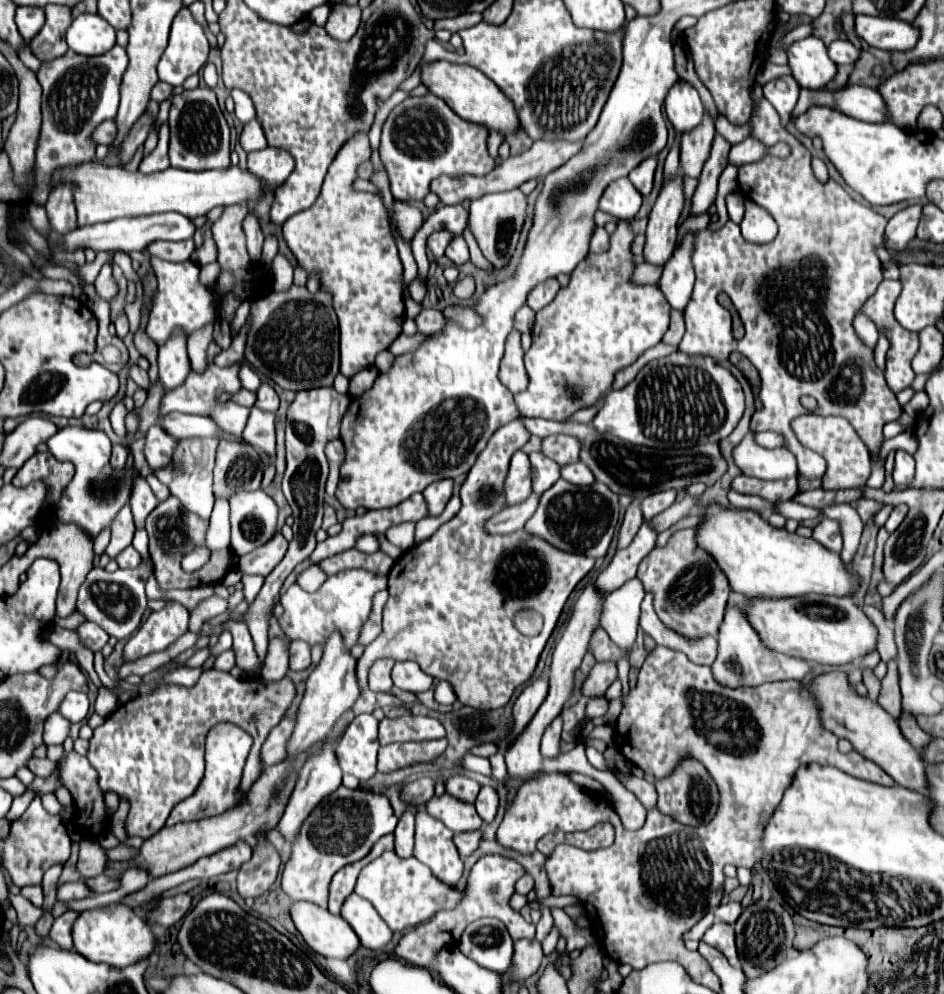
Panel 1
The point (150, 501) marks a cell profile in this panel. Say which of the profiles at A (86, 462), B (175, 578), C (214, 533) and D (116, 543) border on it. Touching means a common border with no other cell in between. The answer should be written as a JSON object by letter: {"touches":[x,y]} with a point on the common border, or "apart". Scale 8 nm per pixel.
{"A":{"touches":[133,488]},"B":{"touches":[150,514]},"C":"apart","D":{"touches":[132,516]}}

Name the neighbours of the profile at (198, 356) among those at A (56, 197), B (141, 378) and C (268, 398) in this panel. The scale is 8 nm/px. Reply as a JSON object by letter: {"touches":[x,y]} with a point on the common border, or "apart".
{"A":"apart","B":"apart","C":"apart"}

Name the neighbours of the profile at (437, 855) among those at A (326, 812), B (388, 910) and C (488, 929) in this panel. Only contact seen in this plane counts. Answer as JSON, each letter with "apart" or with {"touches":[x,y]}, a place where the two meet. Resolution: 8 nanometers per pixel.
{"A":"apart","B":{"touches":[431,871]},"C":"apart"}

